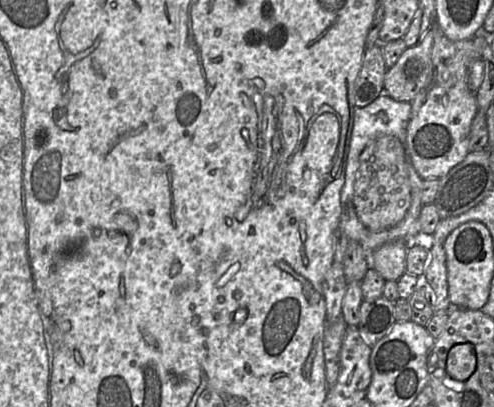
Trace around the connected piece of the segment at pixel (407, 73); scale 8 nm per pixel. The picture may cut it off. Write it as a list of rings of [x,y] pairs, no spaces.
[[[438,24],[413,47],[407,47],[397,62],[386,70],[383,93],[396,101],[411,102],[430,82],[432,75],[432,47]]]

